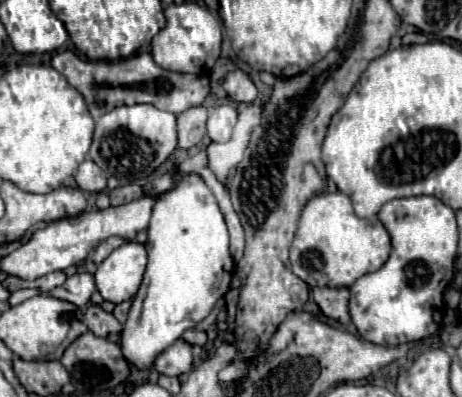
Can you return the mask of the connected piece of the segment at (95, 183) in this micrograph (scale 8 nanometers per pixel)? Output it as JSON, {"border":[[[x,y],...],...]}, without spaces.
{"border":[[[86,159],[76,173],[76,183],[82,191],[90,191],[90,193],[100,193],[106,189],[106,173],[92,161]]]}

